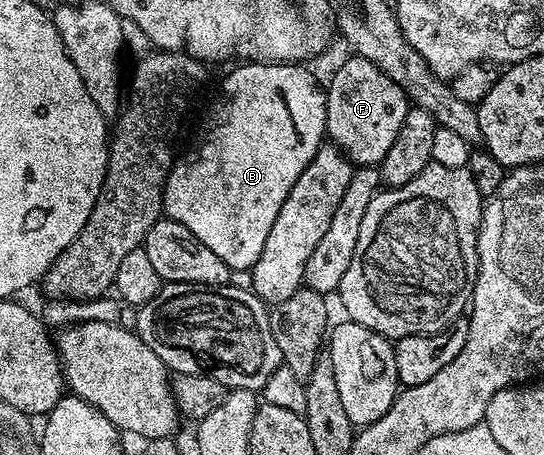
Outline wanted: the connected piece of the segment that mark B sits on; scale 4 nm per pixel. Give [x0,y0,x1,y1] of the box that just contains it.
[163,61,328,272]

